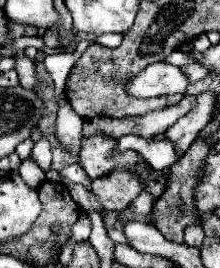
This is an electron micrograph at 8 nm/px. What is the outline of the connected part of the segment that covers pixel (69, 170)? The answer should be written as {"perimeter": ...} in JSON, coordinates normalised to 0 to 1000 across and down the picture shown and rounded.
{"perimeter":[[[309,616],[309,623],[282,638],[282,660],[318,668],[318,675],[336,675],[336,683],[364,683],[364,690],[382,690],[391,705],[418,690],[409,660],[382,646],[382,631],[373,631],[364,616]]]}

